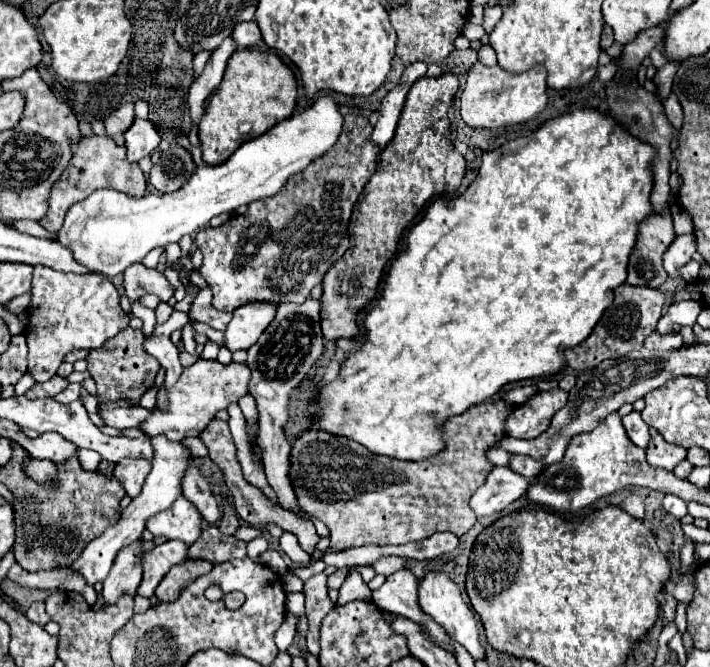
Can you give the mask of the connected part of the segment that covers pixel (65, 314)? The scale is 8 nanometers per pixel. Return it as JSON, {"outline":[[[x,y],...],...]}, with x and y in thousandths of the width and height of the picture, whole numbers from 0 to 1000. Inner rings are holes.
{"outline":[[[69,399],[46,405],[46,447],[41,456],[41,558],[52,573],[80,561],[94,528],[106,522],[131,525],[182,489],[182,474],[170,465],[168,438],[145,411],[92,411]]]}

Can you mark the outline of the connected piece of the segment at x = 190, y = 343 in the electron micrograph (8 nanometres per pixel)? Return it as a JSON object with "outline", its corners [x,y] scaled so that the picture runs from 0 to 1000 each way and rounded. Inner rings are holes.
{"outline":[[[266,478],[266,483],[258,490],[256,495],[256,514],[259,517],[261,526],[266,529],[273,529],[276,525],[277,514],[273,510],[275,496],[272,495],[273,481]]]}

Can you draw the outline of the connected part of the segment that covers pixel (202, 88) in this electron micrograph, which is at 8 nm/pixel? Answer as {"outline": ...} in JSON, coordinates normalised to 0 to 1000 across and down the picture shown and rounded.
{"outline":[[[323,54],[311,63],[311,69],[306,75],[300,75],[297,87],[292,90],[292,99],[286,105],[286,111],[269,126],[269,135],[266,135],[266,165],[269,165],[269,177],[272,177],[272,186],[280,183],[283,171],[286,171],[286,162],[289,162],[289,153],[294,147],[294,141],[311,126],[314,120],[314,111],[317,111],[317,102],[320,102],[320,93],[325,87],[325,81],[334,75],[331,69],[331,60]]]}

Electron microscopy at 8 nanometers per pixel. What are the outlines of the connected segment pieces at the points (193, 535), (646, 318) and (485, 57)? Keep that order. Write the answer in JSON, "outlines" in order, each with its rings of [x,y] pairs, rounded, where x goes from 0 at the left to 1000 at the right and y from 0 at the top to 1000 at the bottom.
{"outlines":[[[[258,744],[244,753],[238,765],[230,765],[227,771],[218,771],[210,777],[207,792],[215,804],[232,804],[235,810],[255,810],[263,819],[269,819],[283,804],[283,771],[277,762],[261,750]]],[[[875,426],[872,435],[866,438],[866,453],[852,465],[852,471],[846,474],[830,507],[796,525],[799,549],[821,558],[835,549],[844,549],[855,537],[877,537],[889,525],[906,522],[908,507],[923,498],[923,489],[934,471],[934,456],[937,456],[937,441],[928,432]]],[[[683,66],[683,69],[672,78],[672,84],[675,84],[675,93],[677,93],[680,99],[697,99],[697,96],[700,96],[697,75],[694,75],[689,66]]]]}

